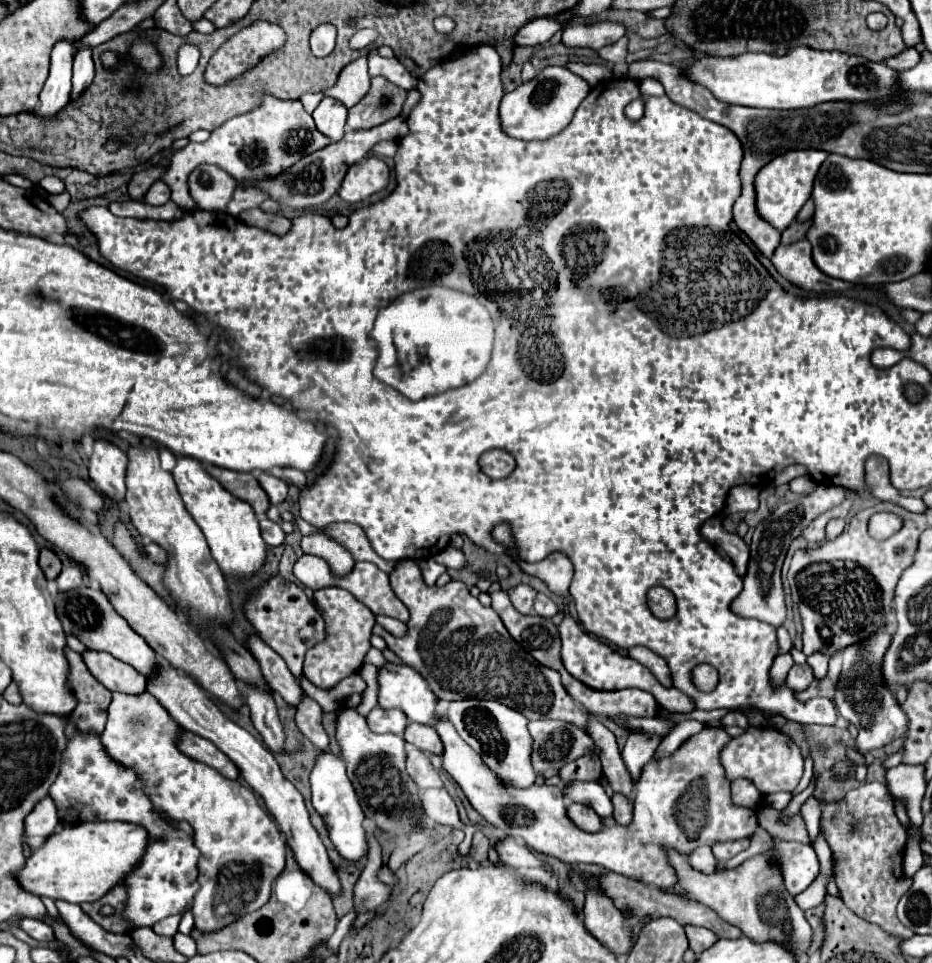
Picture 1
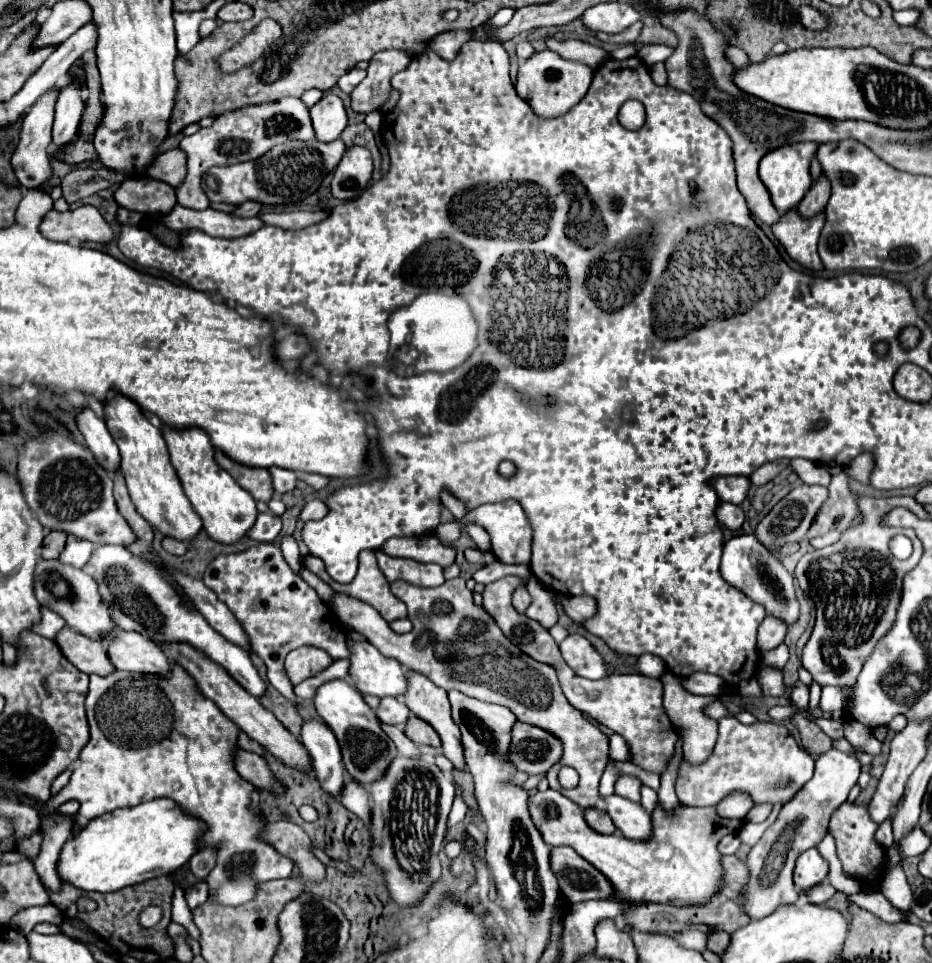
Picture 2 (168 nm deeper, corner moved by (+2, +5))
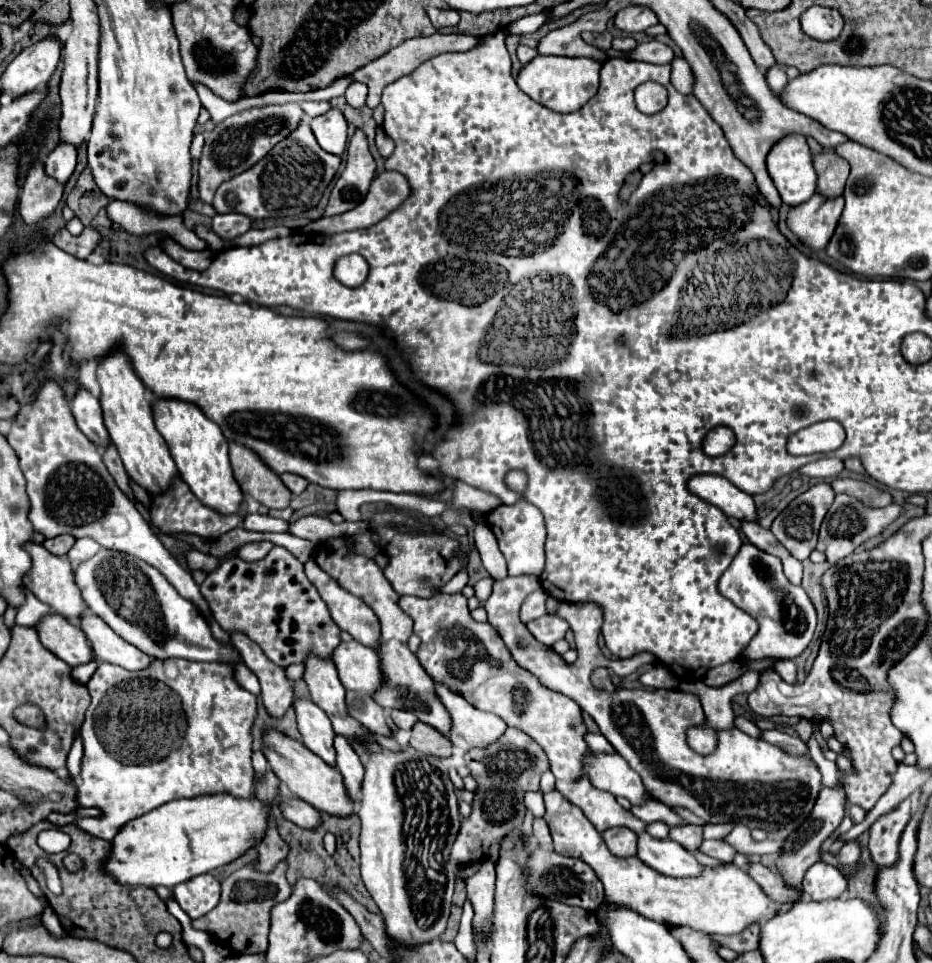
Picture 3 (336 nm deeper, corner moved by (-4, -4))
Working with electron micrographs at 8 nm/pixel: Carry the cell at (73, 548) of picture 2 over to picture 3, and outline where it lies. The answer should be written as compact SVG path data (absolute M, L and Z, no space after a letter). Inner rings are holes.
M76 539L74 547L70 549L70 553L66 555L72 563L82 563L82 561L88 561L90 557L94 557L96 553L100 551L100 545L90 541L90 539Z

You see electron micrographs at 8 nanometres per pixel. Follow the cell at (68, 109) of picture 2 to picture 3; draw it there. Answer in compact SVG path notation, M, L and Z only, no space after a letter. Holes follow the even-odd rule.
M58 143L58 147L46 159L46 169L50 175L56 177L60 183L66 183L76 167L76 147L70 143Z

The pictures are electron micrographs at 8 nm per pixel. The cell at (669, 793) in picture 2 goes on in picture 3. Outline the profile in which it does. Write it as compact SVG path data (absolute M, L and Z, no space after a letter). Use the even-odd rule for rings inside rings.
M686 823L686 825L674 825L674 827L670 827L670 839L676 841L676 843L680 843L682 847L686 847L704 866L714 867L722 864L722 862L717 859L708 859L707 856L698 849L702 831L704 831L702 825L690 825L690 823Z

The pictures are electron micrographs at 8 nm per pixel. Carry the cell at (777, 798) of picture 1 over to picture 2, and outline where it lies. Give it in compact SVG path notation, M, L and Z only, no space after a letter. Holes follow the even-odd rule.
M758 804L758 806L754 806L754 808L748 812L748 816L746 816L746 822L760 824L760 822L764 822L764 820L768 818L770 810L772 810L772 806L770 806L770 804Z

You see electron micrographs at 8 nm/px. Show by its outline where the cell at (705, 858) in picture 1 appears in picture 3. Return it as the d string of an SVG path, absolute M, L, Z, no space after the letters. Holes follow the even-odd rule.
M748 863L748 875L762 887L762 891L774 901L774 903L794 903L796 899L800 899L800 893L794 889L788 889L782 881L782 877L778 877L774 871L770 871L768 867L760 865L760 863Z

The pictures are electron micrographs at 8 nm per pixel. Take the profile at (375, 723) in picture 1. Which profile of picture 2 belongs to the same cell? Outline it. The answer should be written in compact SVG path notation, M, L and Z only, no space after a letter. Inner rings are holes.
M382 698L380 706L376 710L376 716L378 716L378 720L382 720L386 724L394 724L398 728L404 728L404 724L410 716L410 710L400 698Z

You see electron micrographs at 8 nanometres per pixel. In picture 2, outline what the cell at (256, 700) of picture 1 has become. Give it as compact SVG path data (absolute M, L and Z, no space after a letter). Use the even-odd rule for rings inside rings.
M98 546L90 556L88 566L94 568L94 580L100 586L100 596L108 600L108 606L112 608L112 620L116 620L118 628L140 632L142 636L154 640L156 644L186 642L196 650L204 652L210 660L214 660L222 668L226 668L228 674L236 682L240 682L242 688L248 690L252 696L264 694L266 686L260 680L246 648L240 648L238 644L224 640L224 636L220 636L214 628L210 628L210 624L198 610L188 608L182 596L174 590L174 586L166 580L164 572L158 566L154 566L146 558L134 556L124 546Z

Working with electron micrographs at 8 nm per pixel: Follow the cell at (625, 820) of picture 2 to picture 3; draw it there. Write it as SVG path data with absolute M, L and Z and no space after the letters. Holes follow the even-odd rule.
M648 831L638 833L638 857L658 873L672 877L694 877L702 865L678 843L656 839Z

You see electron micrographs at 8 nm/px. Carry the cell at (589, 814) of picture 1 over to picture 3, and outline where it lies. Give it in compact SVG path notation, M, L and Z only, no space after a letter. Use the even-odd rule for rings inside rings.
M610 827L602 833L608 849L616 857L632 857L636 855L636 833L628 827Z

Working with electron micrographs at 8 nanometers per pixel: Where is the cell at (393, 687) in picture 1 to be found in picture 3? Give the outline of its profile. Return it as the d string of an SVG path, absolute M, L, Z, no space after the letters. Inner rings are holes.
M358 641L340 643L334 651L334 665L344 689L348 691L374 695L384 685L384 673L378 653Z

